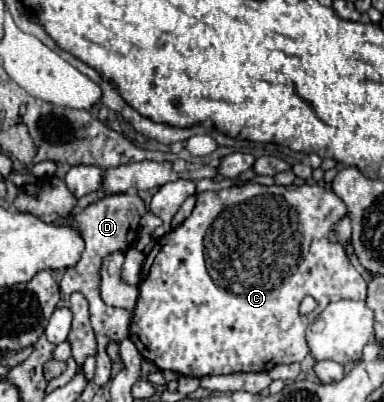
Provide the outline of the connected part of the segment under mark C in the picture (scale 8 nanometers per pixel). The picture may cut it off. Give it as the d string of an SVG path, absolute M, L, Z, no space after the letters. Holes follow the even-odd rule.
M248 183L244 187L228 187L220 191L204 191L196 199L196 207L192 209L190 217L180 223L176 229L166 233L164 237L156 239L154 247L146 255L142 275L140 275L140 285L138 285L138 303L134 309L134 317L130 323L130 339L140 351L140 355L148 361L152 361L158 369L162 371L176 371L180 375L190 375L190 377L206 377L206 375L228 375L228 373L238 373L238 371L270 371L276 365L282 363L296 363L302 361L308 355L308 345L306 345L306 327L318 317L318 313L332 301L340 299L356 299L364 301L366 299L366 281L364 277L356 271L356 267L350 263L344 247L340 243L330 243L330 231L336 227L338 219L344 217L346 205L342 199L332 189L326 189L324 185L256 185ZM310 295L316 299L316 309L310 315L300 315L298 307L302 299Z

